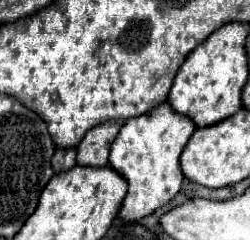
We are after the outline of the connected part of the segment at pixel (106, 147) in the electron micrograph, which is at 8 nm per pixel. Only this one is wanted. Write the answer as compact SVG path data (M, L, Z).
M106 121L102 125L96 125L90 129L84 139L78 143L78 165L92 165L92 167L104 167L108 165L110 145L116 139L118 131L122 127L122 121Z

